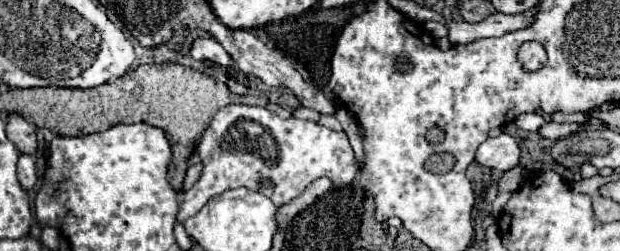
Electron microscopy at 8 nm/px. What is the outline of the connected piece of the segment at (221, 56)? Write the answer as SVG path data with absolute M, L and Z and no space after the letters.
M200 38L200 40L194 40L190 44L190 54L196 58L196 60L210 60L226 70L232 68L232 58L230 54L216 42L216 40L210 40L210 38Z

